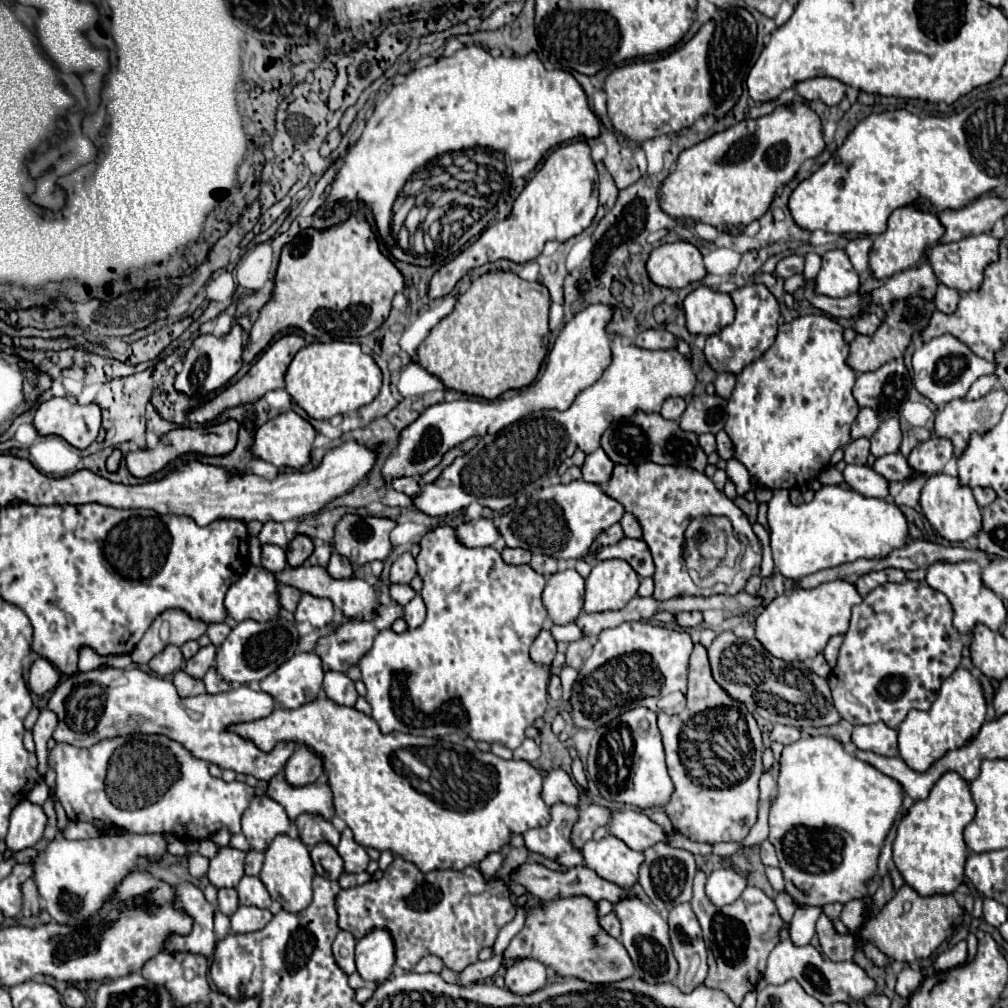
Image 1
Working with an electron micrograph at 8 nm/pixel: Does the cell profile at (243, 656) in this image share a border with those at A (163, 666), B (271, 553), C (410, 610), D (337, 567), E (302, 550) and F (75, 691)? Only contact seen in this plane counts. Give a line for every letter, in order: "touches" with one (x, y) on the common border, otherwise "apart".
A: apart
B: apart
C: apart
D: apart
E: apart
F: touches (243, 683)

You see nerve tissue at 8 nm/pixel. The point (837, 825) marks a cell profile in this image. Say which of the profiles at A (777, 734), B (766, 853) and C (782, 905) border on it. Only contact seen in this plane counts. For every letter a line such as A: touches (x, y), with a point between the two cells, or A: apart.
A: touches (793, 742)
B: touches (774, 851)
C: touches (791, 897)

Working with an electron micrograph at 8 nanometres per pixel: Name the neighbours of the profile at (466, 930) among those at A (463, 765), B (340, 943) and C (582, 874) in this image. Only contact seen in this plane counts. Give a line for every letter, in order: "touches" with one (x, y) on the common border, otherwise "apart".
A: touches (435, 869)
B: touches (350, 932)
C: touches (516, 868)

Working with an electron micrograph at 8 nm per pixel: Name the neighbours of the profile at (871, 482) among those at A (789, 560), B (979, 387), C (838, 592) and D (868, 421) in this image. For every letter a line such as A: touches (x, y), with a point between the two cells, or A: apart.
A: touches (864, 494)
B: apart
C: apart
D: apart

